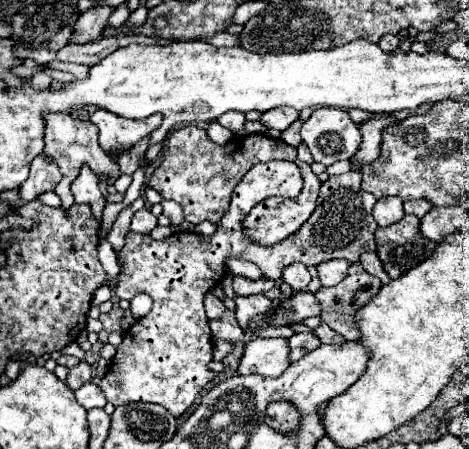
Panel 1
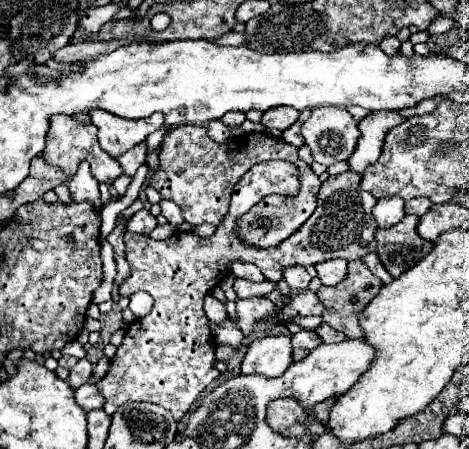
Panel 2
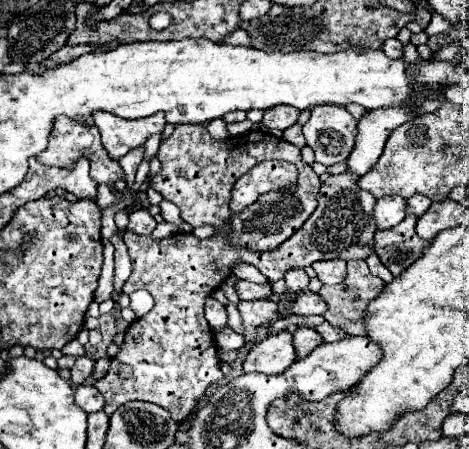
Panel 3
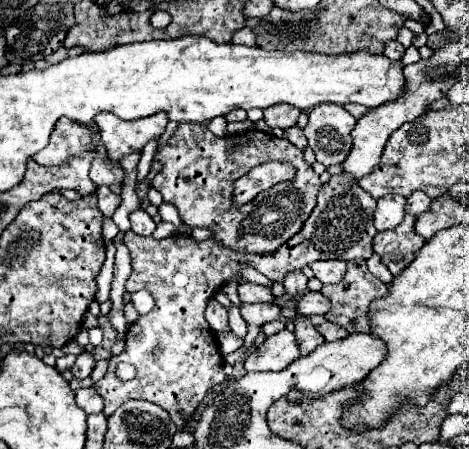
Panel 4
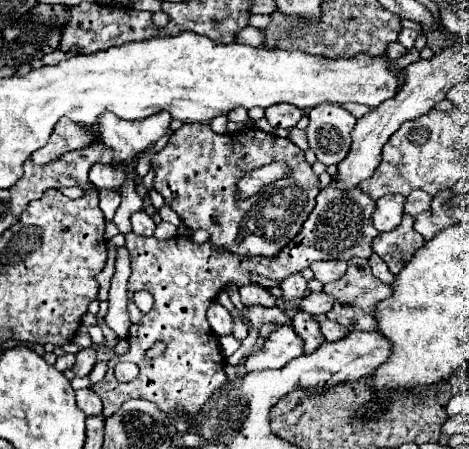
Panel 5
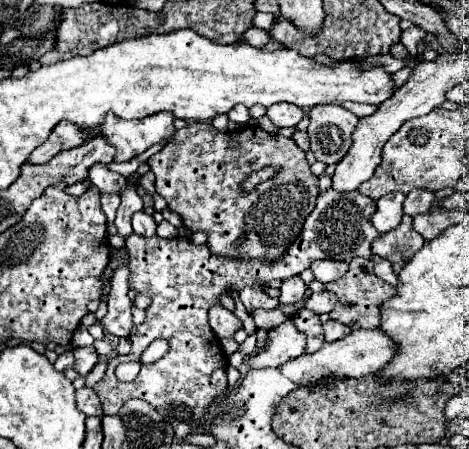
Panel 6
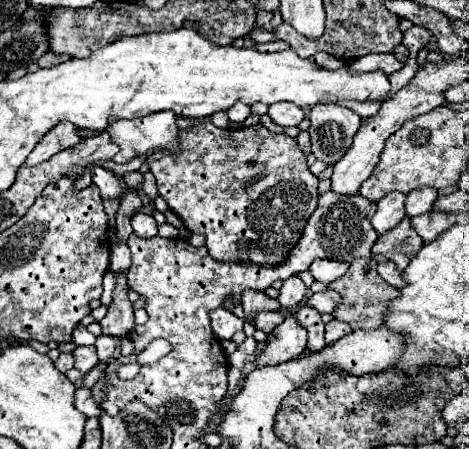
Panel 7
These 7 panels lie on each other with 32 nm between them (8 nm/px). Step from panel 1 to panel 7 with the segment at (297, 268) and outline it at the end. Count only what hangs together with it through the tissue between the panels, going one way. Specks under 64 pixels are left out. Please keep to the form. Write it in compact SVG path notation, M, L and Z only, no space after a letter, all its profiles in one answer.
M290 276L288 280L284 280L282 288L280 288L280 296L278 302L282 308L296 308L306 296L306 286L300 280L300 276Z

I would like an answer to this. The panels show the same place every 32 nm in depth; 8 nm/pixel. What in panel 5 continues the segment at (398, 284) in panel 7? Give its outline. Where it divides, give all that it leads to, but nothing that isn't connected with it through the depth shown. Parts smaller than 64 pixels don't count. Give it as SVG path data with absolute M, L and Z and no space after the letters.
M372 254L370 256L370 266L372 266L372 274L376 276L376 278L380 278L382 282L386 282L386 284L394 284L394 274L390 272L390 268L384 264L384 260L380 260L380 256L376 256L376 254Z

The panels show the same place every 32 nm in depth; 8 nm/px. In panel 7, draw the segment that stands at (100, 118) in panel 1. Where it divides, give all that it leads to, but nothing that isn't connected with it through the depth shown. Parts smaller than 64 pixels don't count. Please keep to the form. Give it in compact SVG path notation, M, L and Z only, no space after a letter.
M156 112L152 116L146 118L136 118L136 120L116 120L112 118L112 122L108 124L108 132L112 136L112 140L120 146L120 152L112 158L118 164L126 164L130 160L134 160L136 156L144 156L148 152L174 152L176 156L182 152L182 144L180 144L180 128L176 124L178 116L174 112Z

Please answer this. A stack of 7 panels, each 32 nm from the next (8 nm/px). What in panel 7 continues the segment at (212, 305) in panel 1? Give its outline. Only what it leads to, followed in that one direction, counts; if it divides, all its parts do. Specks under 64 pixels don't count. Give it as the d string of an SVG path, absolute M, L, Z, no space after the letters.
M216 308L210 316L212 316L212 330L220 340L230 340L236 332L244 328L244 320L234 316L226 308Z

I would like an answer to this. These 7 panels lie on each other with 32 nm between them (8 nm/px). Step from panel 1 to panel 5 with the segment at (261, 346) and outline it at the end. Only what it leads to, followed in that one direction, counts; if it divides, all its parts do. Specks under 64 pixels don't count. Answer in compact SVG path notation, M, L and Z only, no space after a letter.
M284 324L276 328L264 348L250 356L246 360L246 370L266 370L266 368L282 368L292 358L298 358L304 354L304 342L296 334L296 330L290 324Z

